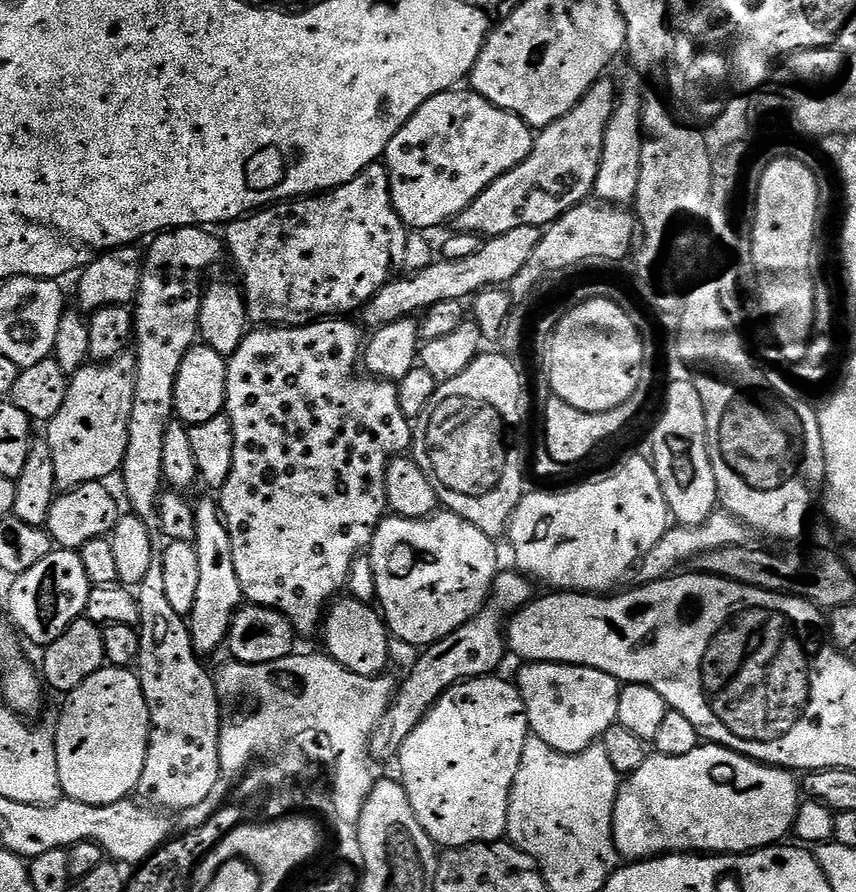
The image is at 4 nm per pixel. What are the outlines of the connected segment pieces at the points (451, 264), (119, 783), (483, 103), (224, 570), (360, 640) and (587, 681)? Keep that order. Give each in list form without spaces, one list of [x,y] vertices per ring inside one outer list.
[[[517,226],[515,230],[506,230],[506,234],[487,237],[479,250],[470,254],[470,258],[440,258],[422,270],[401,275],[401,280],[389,279],[364,305],[364,320],[372,324],[373,329],[378,329],[390,322],[415,317],[430,306],[438,306],[438,302],[464,302],[487,289],[511,285],[518,270],[522,270],[522,266],[530,262],[530,254],[534,254],[534,246],[538,246],[541,235],[541,229],[534,226]]]
[[[105,666],[99,668],[82,686],[78,686],[73,692],[67,693],[64,709],[60,712],[60,721],[54,724],[56,733],[56,757],[58,758],[58,778],[60,779],[61,793],[67,799],[86,802],[90,806],[106,806],[119,800],[129,799],[136,792],[138,782],[142,778],[142,766],[146,766],[146,750],[148,749],[148,735],[150,734],[150,710],[146,706],[146,694],[142,694],[139,675],[134,674],[132,668],[114,668]]]
[[[453,90],[443,92],[418,106],[418,110],[390,138],[382,157],[382,163],[388,173],[388,195],[392,198],[392,209],[400,215],[400,219],[412,230],[428,230],[439,224],[451,221],[486,186],[490,186],[502,174],[514,170],[530,154],[534,139],[533,129],[509,112],[495,108],[486,98],[471,90]]]
[[[215,499],[196,500],[196,538],[194,547],[198,554],[198,585],[191,614],[186,617],[191,642],[199,655],[222,648],[228,638],[229,626],[236,609],[241,607],[243,596],[238,574],[234,571],[234,554],[230,550],[230,534]]]
[[[351,598],[337,599],[327,609],[322,621],[323,632],[324,644],[328,647],[325,648],[327,655],[338,661],[346,670],[363,676],[378,676],[385,671],[384,667],[390,659],[390,633],[383,615],[372,604],[363,604],[361,600]]]
[[[581,664],[523,665],[514,683],[526,706],[531,735],[542,738],[546,746],[562,754],[578,754],[603,737],[606,729],[616,723],[620,681],[602,670]]]

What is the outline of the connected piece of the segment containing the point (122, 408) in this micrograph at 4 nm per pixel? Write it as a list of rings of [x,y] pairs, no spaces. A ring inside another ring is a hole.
[[[122,350],[112,360],[89,362],[71,373],[62,410],[47,421],[46,439],[54,458],[57,489],[67,490],[95,480],[107,481],[121,471],[128,445],[128,419],[134,398],[136,354]]]

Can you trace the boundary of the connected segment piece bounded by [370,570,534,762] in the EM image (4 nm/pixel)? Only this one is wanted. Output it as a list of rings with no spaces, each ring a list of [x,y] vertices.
[[[499,571],[492,583],[491,593],[480,613],[467,620],[454,634],[446,634],[438,642],[427,645],[424,652],[416,660],[412,673],[395,689],[392,703],[388,705],[386,714],[380,725],[372,733],[370,752],[377,761],[384,762],[387,756],[395,757],[399,753],[402,742],[422,722],[422,718],[438,702],[438,698],[446,690],[460,683],[461,680],[477,680],[479,676],[490,676],[501,671],[500,663],[506,656],[506,621],[522,608],[528,607],[534,599],[533,581],[519,571]]]

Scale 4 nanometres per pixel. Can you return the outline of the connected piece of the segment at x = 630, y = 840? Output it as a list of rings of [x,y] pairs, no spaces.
[[[701,743],[690,754],[682,754],[682,758],[650,754],[621,783],[612,827],[617,853],[625,861],[635,862],[674,852],[739,854],[754,852],[758,846],[781,843],[787,837],[784,835],[793,831],[796,812],[802,803],[802,788],[795,778],[789,769],[762,764],[720,744]]]

